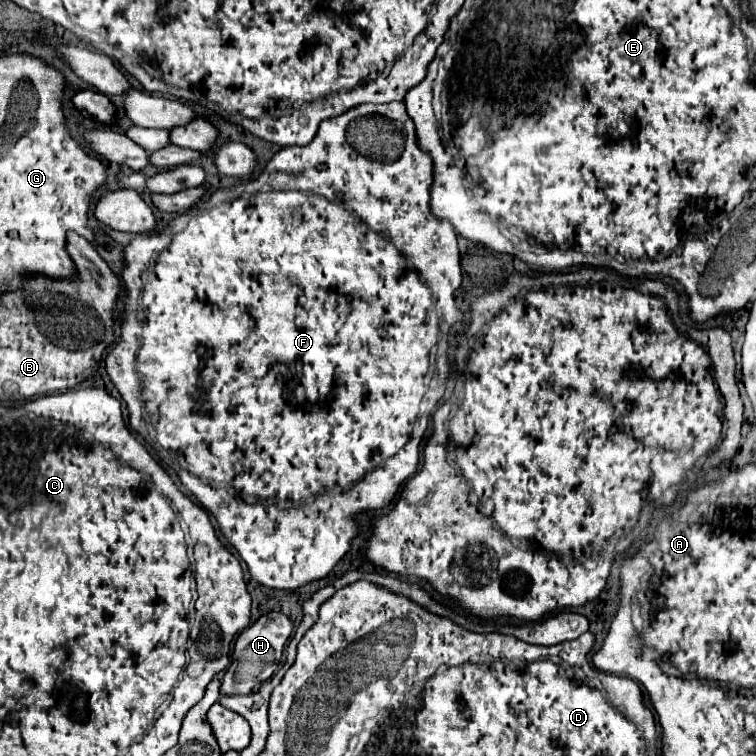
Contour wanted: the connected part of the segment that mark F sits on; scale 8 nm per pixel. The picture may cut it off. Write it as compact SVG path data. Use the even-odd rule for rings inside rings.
M387 103L387 105L357 105L357 107L353 107L353 109L351 109L351 111L347 111L347 113L343 113L343 115L337 115L337 117L331 117L331 119L323 119L323 123L319 123L319 129L317 129L317 135L315 135L315 137L313 137L313 141L311 141L311 143L309 143L309 145L305 145L305 147L287 147L287 149L281 149L281 151L279 151L279 153L275 153L275 155L273 155L273 159L271 159L271 161L269 161L269 163L267 163L267 165L265 165L265 169L263 169L263 171L261 171L261 175L259 175L259 177L257 177L257 179L253 179L253 181L249 181L249 183L245 183L245 185L237 185L237 187L227 187L227 189L217 189L217 191L215 191L215 193L211 193L211 195L209 195L209 197L207 197L207 199L203 199L203 201L199 201L199 203L197 203L197 207L191 207L191 209L189 209L189 211L187 211L187 215L185 215L185 217L187 217L187 227L185 227L185 229L183 229L183 231L179 231L179 233L175 233L175 235L173 235L173 239L171 239L171 245L169 245L169 237L161 237L161 235L137 235L137 237L135 237L135 239L133 239L133 241L129 241L129 243L127 243L127 245L125 245L125 247L123 247L123 263L125 263L125 261L127 261L127 265L123 265L123 269L121 269L121 275L119 275L119 277L121 277L121 281L123 281L123 289L127 289L127 297L125 297L125 307L123 307L123 311L121 311L121 315L119 315L119 317L121 317L121 341L119 341L119 343L117 343L117 345L115 345L115 349L111 349L111 351L109 351L109 355L107 355L107 359L105 359L105 367L107 367L107 375L109 375L109 379L111 379L111 381L113 381L113 385L115 385L115 387L117 387L117 391L119 391L119 393L121 393L121 397L123 397L123 401L125 401L125 403L127 403L127 404L128 404L128 410L129 410L129 424L130 424L130 428L131 428L131 430L134 430L134 429L135 429L135 430L139 430L139 431L142 431L142 432L144 432L144 427L143 427L143 418L142 418L142 417L141 417L141 415L140 415L140 410L141 410L141 406L137 406L137 403L136 403L136 404L135 404L135 403L133 403L133 402L132 402L132 403L131 403L131 402L130 402L130 403L129 403L129 402L127 402L127 401L129 401L129 400L128 400L128 399L133 399L133 392L137 392L137 375L141 375L141 379L143 379L143 399L145 399L145 409L147 409L147 413L149 413L149 417L151 417L151 419L153 419L153 425L155 425L155 441L157 441L157 445L159 445L159 447L161 447L161 449L163 449L163 451L169 451L169 453L173 453L173 455L175 455L175 459L177 459L177 463L179 463L179 465L181 465L181 467L183 467L183 469L185 469L185 471L181 471L181 473L179 473L179 479L181 479L181 483L183 483L183 485L185 485L185 487L187 487L187 489L189 489L189 491L191 491L191 495L193 495L193 497L195 497L195 499L197 499L197 501L199 501L199 505L203 505L203 509L205 509L205 511L209 511L209 515L210 515L210 519L211 519L211 525L213 525L213 529L215 529L215 533L217 533L217 537L219 537L219 541L221 541L221 545L223 545L223 547L226 547L226 544L225 544L225 541L227 541L227 543L229 543L229 545L231 545L231 547L232 547L232 548L233 548L233 549L234 549L234 550L235 550L235 551L236 551L236 553L234 553L234 552L231 552L231 553L232 553L232 554L233 554L233 555L235 555L235 557L237 557L237 558L238 558L238 559L239 559L239 561L240 561L240 564L241 564L241 562L243 562L243 563L244 563L244 564L245 564L245 565L246 565L246 566L247 566L247 569L248 569L248 572L247 572L247 574L244 574L244 577L243 577L243 579L244 579L244 581L245 581L245 577L247 577L247 579L251 579L251 581L253 581L253 583L257 583L257 585L259 585L259 583L263 583L263 585L265 585L265 587L271 587L271 589L297 589L297 587L301 587L301 585L307 585L307 583L311 583L311 581L315 581L315 579L323 579L323 577L327 577L327 575L329 575L329 573L331 573L331 571L333 571L333 567L335 567L335 565L337 565L337 563L339 563L339 561L341 561L341 557L343 557L343 555L345 555L345 553L347 553L347 551L349 551L349 549L351 549L351 541L353 541L353 539L355 539L355 537L357 537L357 535L359 535L359 521L357 521L357 517L359 517L359 515L361 515L361 513L365 513L365 511L379 511L379 509L383 509L383 507L387 507L387 505L389 505L389 503L391 503L391 501L393 501L393 497L395 497L395 495L397 495L397 491L399 491L399 487L401 487L401 485L403 485L403 483L405 483L405 481L407 481L407 479L409 479L409 477L411 477L411 475L413 475L413 473L415 473L415 471L417 471L417 465L419 465L419 443L421 443L421 441L423 441L423 435L425 435L425 431L427 431L427 425L429 425L429 422L430 422L430 420L431 420L431 417L432 417L432 415L433 415L433 411L435 411L435 410L436 410L436 408L437 408L437 405L438 405L438 403L439 403L439 401L440 401L440 400L441 400L441 398L443 398L443 396L444 396L444 393L445 393L445 383L446 383L446 382L447 382L447 381L448 381L448 380L449 380L449 379L450 379L450 378L451 378L451 377L452 377L452 375L453 375L453 371L452 371L452 370L451 370L451 367L450 367L450 363L451 363L451 359L450 359L450 357L451 357L451 355L450 355L450 354L449 354L449 353L445 353L445 354L442 354L442 355L441 355L441 356L440 356L440 357L439 357L439 358L438 358L438 359L437 359L437 353L439 353L439 341L441 341L441 339L443 339L443 331L445 331L445 335L449 335L449 331L451 331L451 329L453 329L453 325L455 325L455 323L461 323L461 317L459 317L459 313L461 313L461 311L459 311L459 309L457 309L457 305L455 305L455 291L459 291L459 289L461 289L461 267L459 267L459 249L457 249L457 235L455 235L455 231L451 231L451 225L449 225L449 223L437 223L437 219L435 219L435 217L433 217L433 215L431 215L431 213L429 213L429 195L427 195L427 187L431 187L431 159L427 159L427 155L423 155L423 151L419 151L419 149L417 149L417 143L415 143L415 127L413 127L413 123L411 123L411 117L409 117L409 115L407 115L407 111L405 111L405 103ZM151 259L155 259L155 265L153 265L153 269L151 269L151 273L149 273L149 275L147 275L147 277L145 277L145 285L143 285L143 291L141 291L141 271L143 271L143 269L145 269L145 267L149 267L149 263L151 263ZM141 325L143 325L143 331L163 331L163 335L167 335L167 339L179 339L179 343L183 343L183 363L171 363L171 359L159 359L159 363L139 363L139 373L137 373L137 371L136 371L136 369L137 369L137 366L136 366L136 361L135 361L135 351L137 351L137 349L139 349L139 335L141 335ZM437 373L438 373L438 377L439 377L439 383L435 383L435 385L434 385L434 386L433 386L433 387L434 387L434 388L433 388L433 389L431 389L431 390L430 390L430 391L429 391L429 387L431 387L431 381L433 381L433 379L435 379L435 375L437 375ZM243 459L267 459L267 463L243 463ZM205 479L209 479L209 481L215 481L215 483L225 483L225 485L229 485L229 487L231 487L231 489L233 489L233 491L235 491L235 493L237 493L237 495L241 495L241 497L243 497L243 499L249 499L249 497L255 497L255 499L257 499L257 501L259 501L259 502L246 502L246 503L245 503L245 501L243 501L243 499L241 499L241 497L237 497L237 495L231 495L231 493L227 493L227 491L225 491L225 489L217 489L217 487L211 487L211 485L209 485L209 481L205 481ZM335 487L339 487L339 489L347 489L347 487L351 487L351 489L349 489L349 491L345 491L345 493L341 493L341 495L323 495L323 497L319 497L319 495L321 495L321 493L323 493L323 491L325 491L325 489L335 489ZM287 503L303 503L303 505L297 505L297 507L291 507L291 509L283 509L283 511L277 511L277 509L275 509L275 507L268 507L268 506L269 506L269 505L275 505L275 506L276 506L276 505L287 505Z

